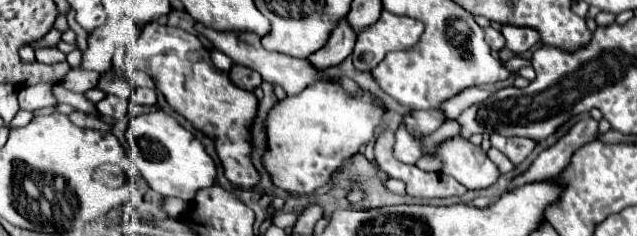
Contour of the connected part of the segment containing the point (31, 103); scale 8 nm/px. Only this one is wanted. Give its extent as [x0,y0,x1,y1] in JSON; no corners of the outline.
[19,83,55,111]

